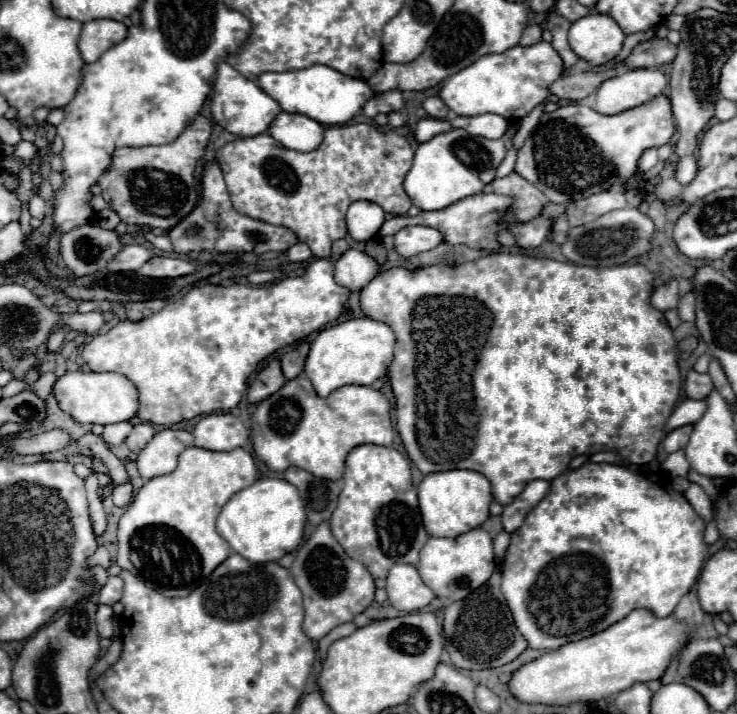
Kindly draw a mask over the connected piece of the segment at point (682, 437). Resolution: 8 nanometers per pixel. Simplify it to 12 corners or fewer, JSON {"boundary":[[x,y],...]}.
{"boundary":[[693,425],[673,429],[663,439],[666,453],[685,447]]}

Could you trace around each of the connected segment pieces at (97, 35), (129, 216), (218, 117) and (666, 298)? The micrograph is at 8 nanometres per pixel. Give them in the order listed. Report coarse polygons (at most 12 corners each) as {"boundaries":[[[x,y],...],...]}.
{"boundaries":[[[113,19],[83,23],[79,51],[97,61],[123,41],[127,27]],[[199,115],[159,147],[123,147],[99,179],[129,225],[173,229],[199,201]],[[219,63],[211,113],[229,133],[269,131],[281,107]],[[677,281],[657,287],[651,295],[651,307],[665,313],[677,309]]]}

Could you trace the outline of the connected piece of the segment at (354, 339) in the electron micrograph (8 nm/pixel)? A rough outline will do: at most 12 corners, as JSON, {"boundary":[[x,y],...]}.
{"boundary":[[349,319],[317,333],[305,375],[327,397],[371,385],[393,359],[391,327]]}

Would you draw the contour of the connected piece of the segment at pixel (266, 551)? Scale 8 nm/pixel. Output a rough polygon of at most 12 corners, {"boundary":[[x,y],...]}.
{"boundary":[[285,479],[235,493],[217,533],[251,563],[299,547],[305,507]]}

